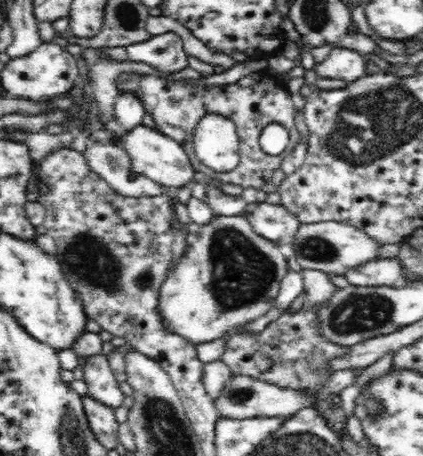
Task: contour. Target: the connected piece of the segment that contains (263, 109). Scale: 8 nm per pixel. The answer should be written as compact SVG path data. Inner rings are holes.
M120 70L113 79L113 86L115 86L115 92L121 96L135 96L135 99L139 100L141 106L143 106L144 112L149 113L149 117L153 119L155 123L155 131L172 141L180 143L183 149L186 150L186 154L190 157L192 164L196 171L201 171L207 175L210 179L218 179L221 182L230 182L238 184L243 188L253 188L257 191L261 191L265 184L271 183L273 179L273 173L280 168L281 160L285 155L289 155L293 148L300 143L301 133L298 131L296 125L296 110L293 106L293 99L291 99L291 93L287 90L286 86L278 81L277 77L271 76L267 70L259 70L249 73L249 75L239 79L236 83L230 85L203 85L201 78L199 79L187 79L187 81L171 81L171 79L165 79L165 76L157 76L153 73L135 73L134 70ZM215 115L221 118L229 119L233 123L238 131L238 139L240 142L240 159L237 167L227 172L215 171L207 167L199 158L196 157L194 142L195 142L195 128L201 119ZM270 123L280 123L285 127L290 134L290 140L286 149L279 153L279 155L271 155L262 150L260 146L260 137L262 130Z

